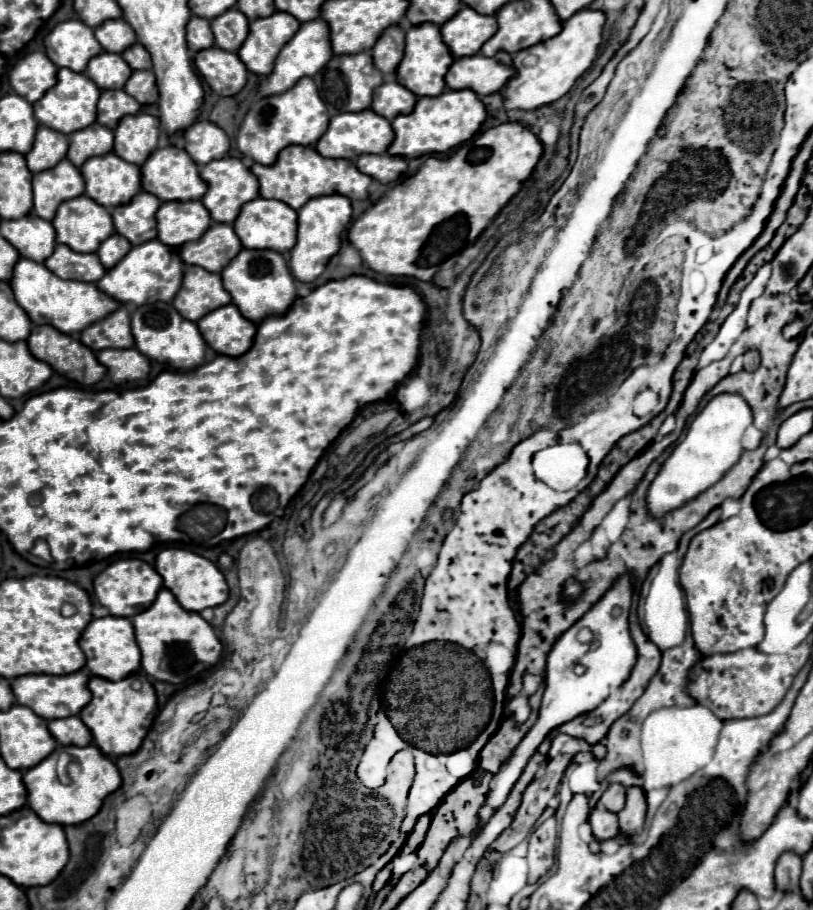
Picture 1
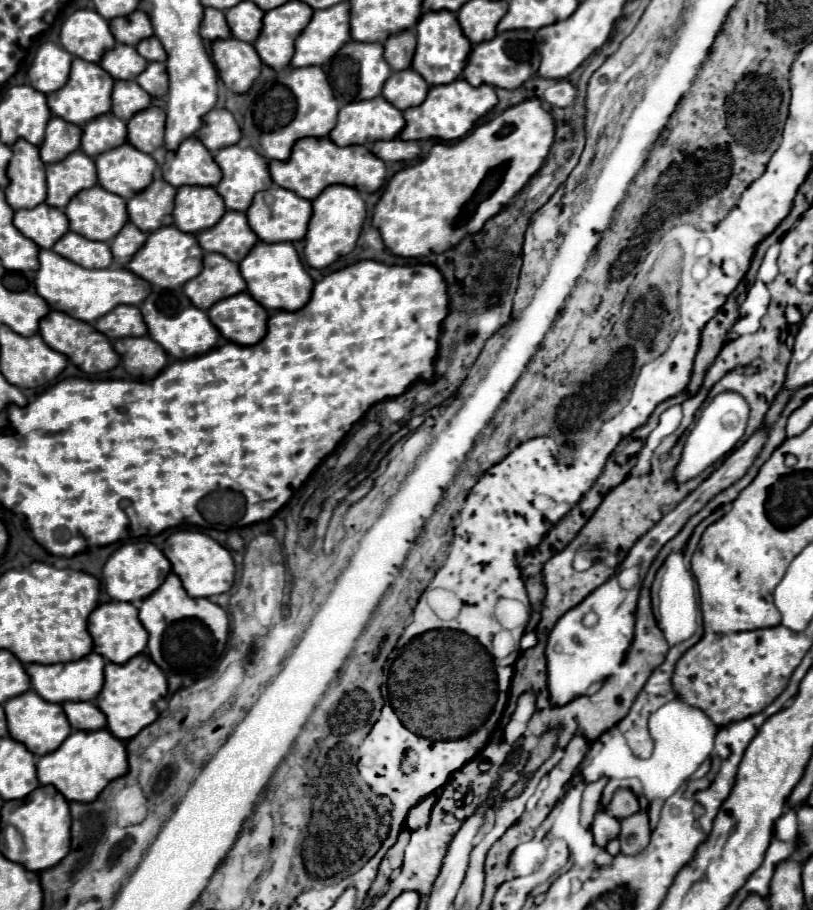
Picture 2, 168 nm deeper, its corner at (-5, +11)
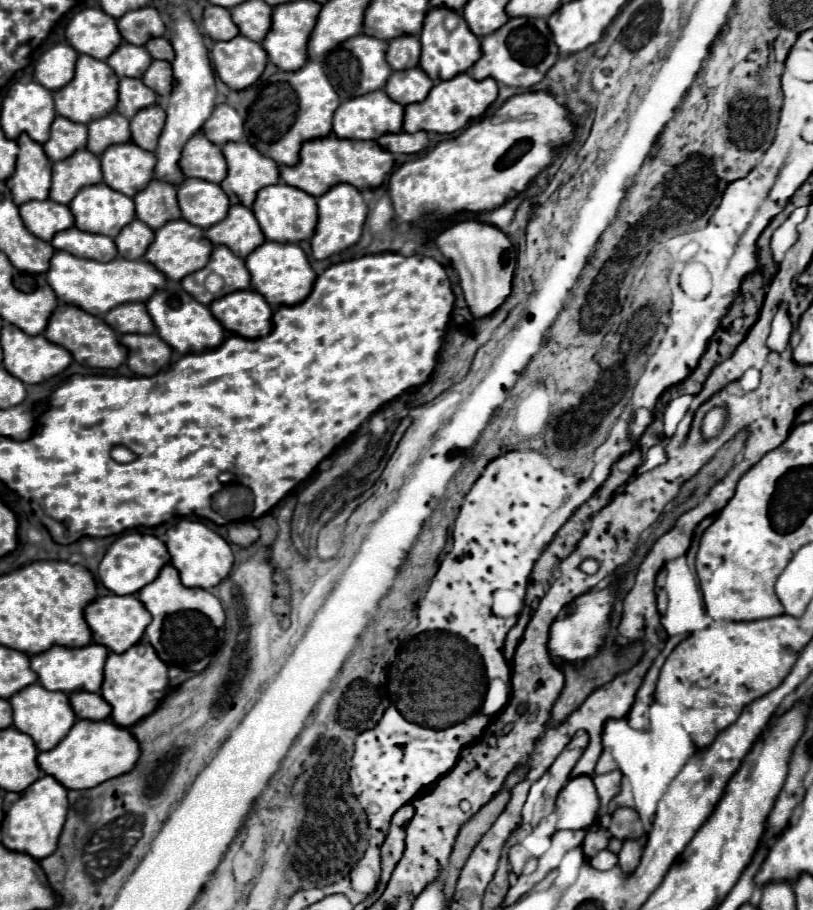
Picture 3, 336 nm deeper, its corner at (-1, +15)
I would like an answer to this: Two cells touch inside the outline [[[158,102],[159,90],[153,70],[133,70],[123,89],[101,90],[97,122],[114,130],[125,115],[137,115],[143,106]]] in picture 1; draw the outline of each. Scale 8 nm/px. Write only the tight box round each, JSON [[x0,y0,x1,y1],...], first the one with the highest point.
[[123,70,159,105],[97,89,143,130]]

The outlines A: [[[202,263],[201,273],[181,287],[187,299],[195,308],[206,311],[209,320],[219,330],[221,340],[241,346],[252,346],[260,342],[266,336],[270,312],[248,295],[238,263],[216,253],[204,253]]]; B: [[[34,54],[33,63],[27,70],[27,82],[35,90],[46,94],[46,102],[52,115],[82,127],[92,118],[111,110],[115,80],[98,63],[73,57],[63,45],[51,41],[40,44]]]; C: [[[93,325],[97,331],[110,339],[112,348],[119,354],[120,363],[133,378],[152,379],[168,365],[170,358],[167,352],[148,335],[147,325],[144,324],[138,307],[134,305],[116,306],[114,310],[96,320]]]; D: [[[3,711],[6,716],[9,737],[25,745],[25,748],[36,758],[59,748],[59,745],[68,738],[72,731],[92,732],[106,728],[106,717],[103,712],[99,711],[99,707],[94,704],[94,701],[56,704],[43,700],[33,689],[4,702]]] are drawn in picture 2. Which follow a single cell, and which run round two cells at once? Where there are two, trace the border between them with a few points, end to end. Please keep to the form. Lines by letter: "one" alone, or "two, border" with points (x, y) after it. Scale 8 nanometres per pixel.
A: two, border (245, 291), (239, 291), (219, 299), (206, 311)
B: two, border (74, 57), (70, 63), (66, 82), (61, 87), (46, 94)
C: two, border (147, 335), (123, 336), (111, 342)
D: two, border (62, 704), (63, 713), (72, 730)

